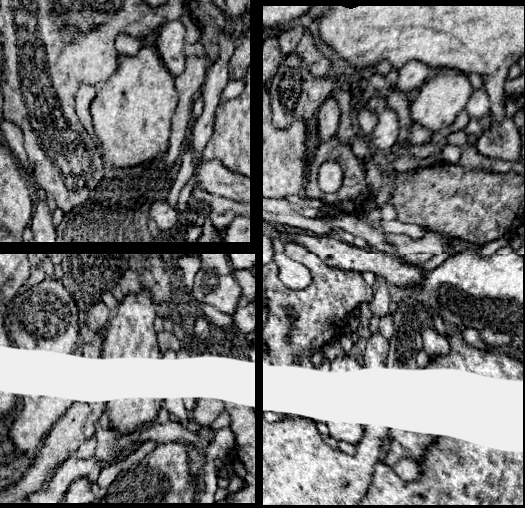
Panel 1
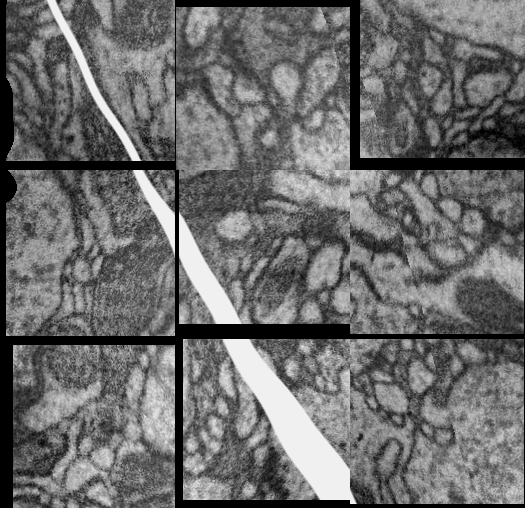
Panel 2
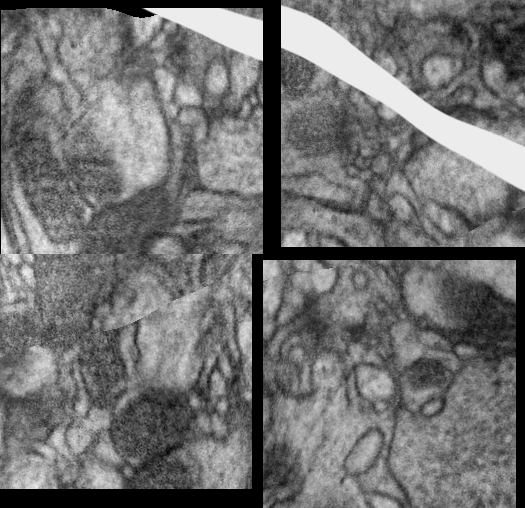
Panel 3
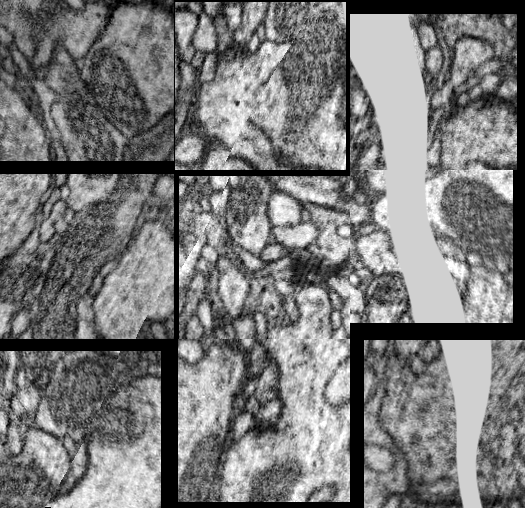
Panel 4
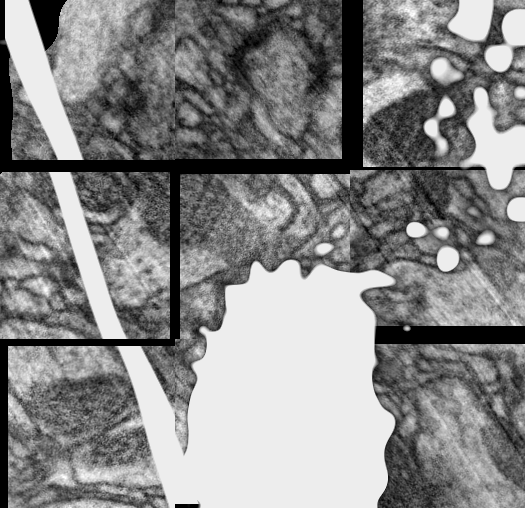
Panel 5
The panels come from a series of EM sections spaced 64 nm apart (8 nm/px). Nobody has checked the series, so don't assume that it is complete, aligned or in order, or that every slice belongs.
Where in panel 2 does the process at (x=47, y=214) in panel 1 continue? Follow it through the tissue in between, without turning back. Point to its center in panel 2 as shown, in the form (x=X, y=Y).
(x=82, y=269)

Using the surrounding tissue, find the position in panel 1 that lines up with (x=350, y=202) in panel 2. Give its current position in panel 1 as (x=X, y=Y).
(x=271, y=202)

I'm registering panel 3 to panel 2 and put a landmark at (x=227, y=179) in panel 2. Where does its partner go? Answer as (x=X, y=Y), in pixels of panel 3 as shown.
(x=155, y=207)

